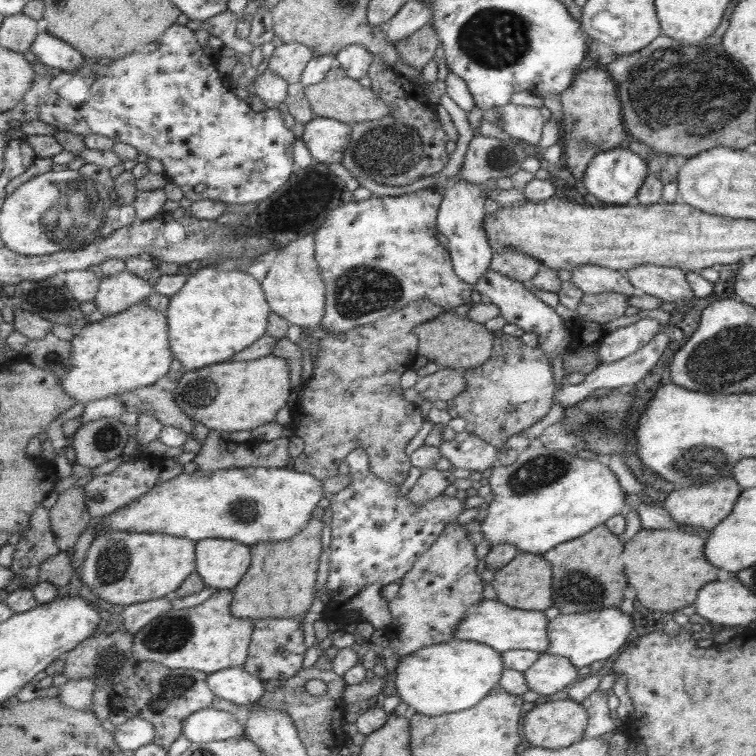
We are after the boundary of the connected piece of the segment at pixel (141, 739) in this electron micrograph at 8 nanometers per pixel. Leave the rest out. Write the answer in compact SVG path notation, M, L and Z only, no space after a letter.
M142 718L128 720L116 729L115 739L124 751L138 751L140 748L155 744L158 737L156 725Z

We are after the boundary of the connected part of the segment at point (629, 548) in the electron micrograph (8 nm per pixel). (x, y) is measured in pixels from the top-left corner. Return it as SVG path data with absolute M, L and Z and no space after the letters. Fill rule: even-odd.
M642 529L637 532L636 535L634 535L632 538L627 539L627 541L624 543L626 546L624 546L624 554L622 554L622 564L624 565L625 570L625 576L627 578L627 582L630 586L634 586L636 588L636 598L638 598L638 602L642 604L642 606L646 606L646 608L650 608L650 610L656 610L658 612L666 612L666 614L670 614L670 616L673 614L673 612L680 611L685 605L693 604L693 602L696 600L698 591L709 582L716 581L718 576L718 571L720 568L717 566L714 566L713 564L710 564L704 556L704 547L706 544L705 541L706 537L700 534L692 534L687 533L684 530L680 529Z

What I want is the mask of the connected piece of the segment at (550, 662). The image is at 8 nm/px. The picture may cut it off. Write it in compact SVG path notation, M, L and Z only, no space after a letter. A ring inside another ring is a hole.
M545 652L523 674L528 689L541 695L541 700L563 691L578 680L578 669L569 658Z

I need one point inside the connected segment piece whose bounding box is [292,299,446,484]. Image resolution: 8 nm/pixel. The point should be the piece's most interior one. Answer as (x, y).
(368, 363)

